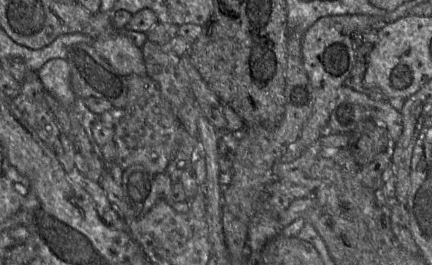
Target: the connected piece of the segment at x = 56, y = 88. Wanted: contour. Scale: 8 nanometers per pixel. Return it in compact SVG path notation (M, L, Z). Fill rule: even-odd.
M50 59L37 73L45 90L65 109L73 106L77 96L70 85L70 67L66 59Z

